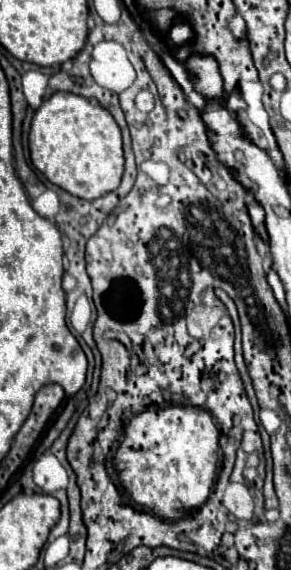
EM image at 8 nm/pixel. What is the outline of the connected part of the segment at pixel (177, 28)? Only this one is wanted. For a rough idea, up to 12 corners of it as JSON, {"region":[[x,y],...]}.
{"region":[[175,22],[169,40],[175,46],[189,42],[193,30],[187,22]]}

